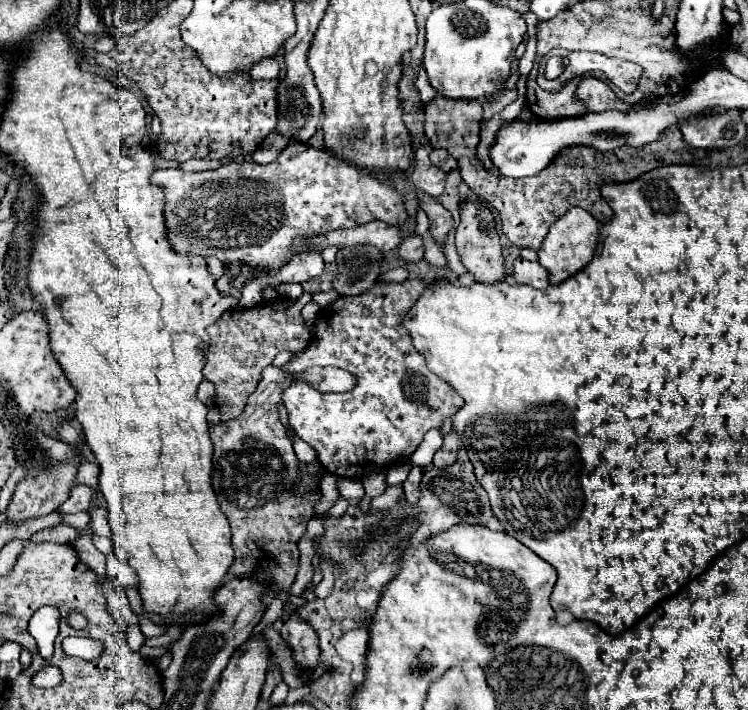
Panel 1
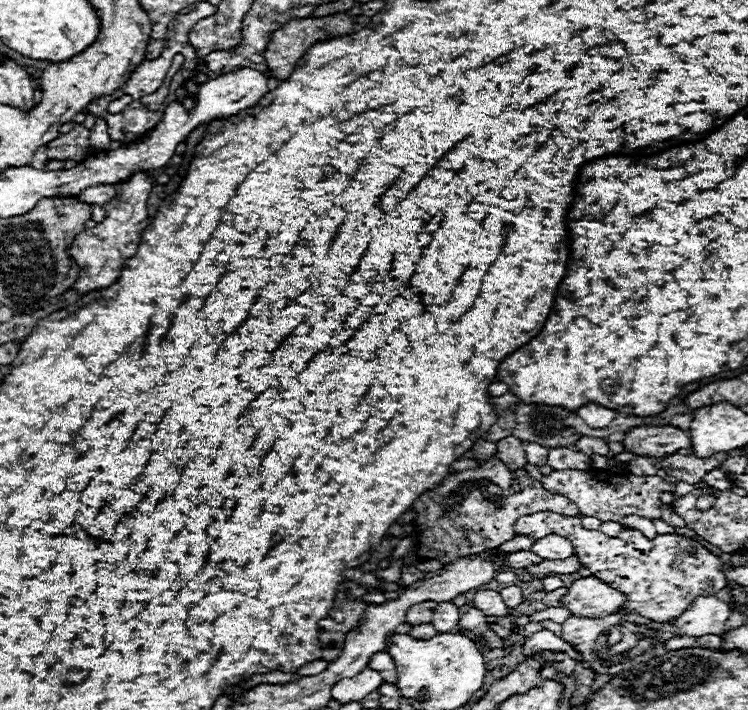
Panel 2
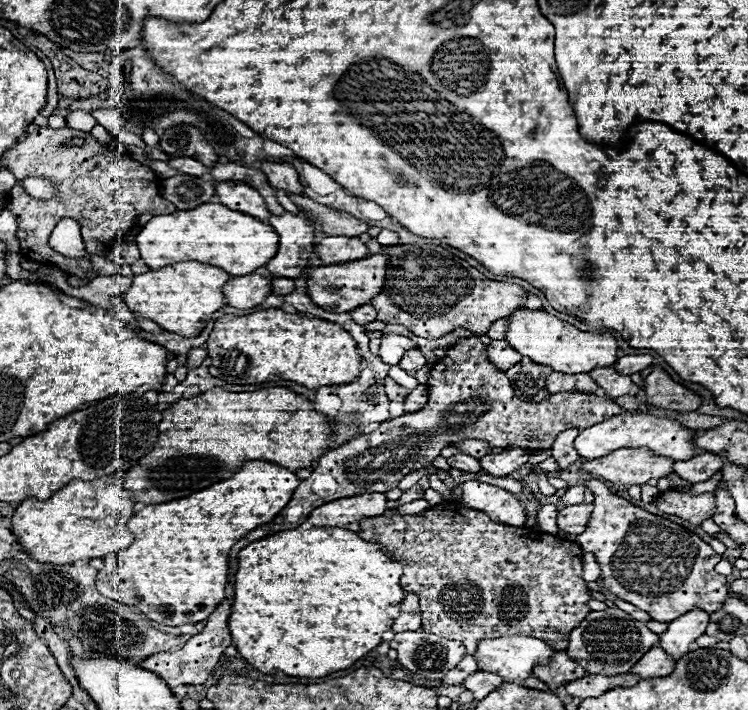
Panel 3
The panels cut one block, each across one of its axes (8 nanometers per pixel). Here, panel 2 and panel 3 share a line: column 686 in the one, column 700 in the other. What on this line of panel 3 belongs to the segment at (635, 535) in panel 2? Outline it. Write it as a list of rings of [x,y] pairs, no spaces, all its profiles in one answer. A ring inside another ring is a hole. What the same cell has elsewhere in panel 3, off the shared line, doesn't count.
[[[588,480],[586,488],[598,504],[594,504],[590,524],[576,542],[584,552],[596,556],[602,570],[600,582],[606,590],[650,612],[656,622],[676,620],[694,608],[702,608],[708,614],[722,608],[728,598],[726,576],[714,570],[722,556],[716,554],[710,544],[688,528],[628,504],[624,498],[612,494],[600,480]]]

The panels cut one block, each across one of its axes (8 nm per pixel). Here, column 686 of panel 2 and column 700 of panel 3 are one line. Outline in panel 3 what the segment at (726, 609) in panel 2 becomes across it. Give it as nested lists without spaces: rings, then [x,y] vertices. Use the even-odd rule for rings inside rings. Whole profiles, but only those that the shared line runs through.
[[[692,610],[682,614],[678,620],[672,620],[668,624],[668,630],[660,636],[660,646],[670,652],[674,658],[682,658],[688,652],[690,642],[706,634],[710,614],[704,610]]]

